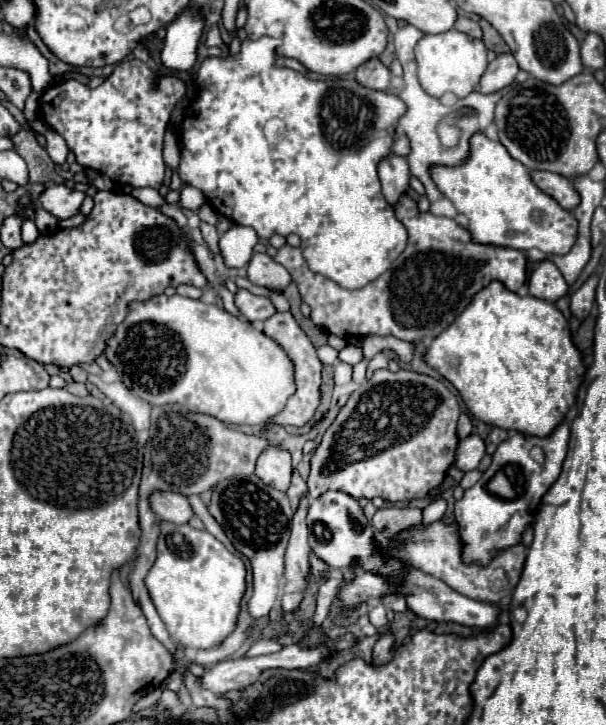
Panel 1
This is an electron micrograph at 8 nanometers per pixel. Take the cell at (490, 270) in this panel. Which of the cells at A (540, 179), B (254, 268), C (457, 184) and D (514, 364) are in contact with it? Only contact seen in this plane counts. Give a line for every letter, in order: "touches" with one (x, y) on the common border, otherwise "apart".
A: apart
B: touches (283, 266)
C: touches (492, 243)
D: touches (472, 301)

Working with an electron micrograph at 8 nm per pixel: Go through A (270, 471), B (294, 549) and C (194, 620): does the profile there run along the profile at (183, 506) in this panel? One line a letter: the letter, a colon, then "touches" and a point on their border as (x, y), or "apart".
A: apart
B: apart
C: touches (173, 523)

